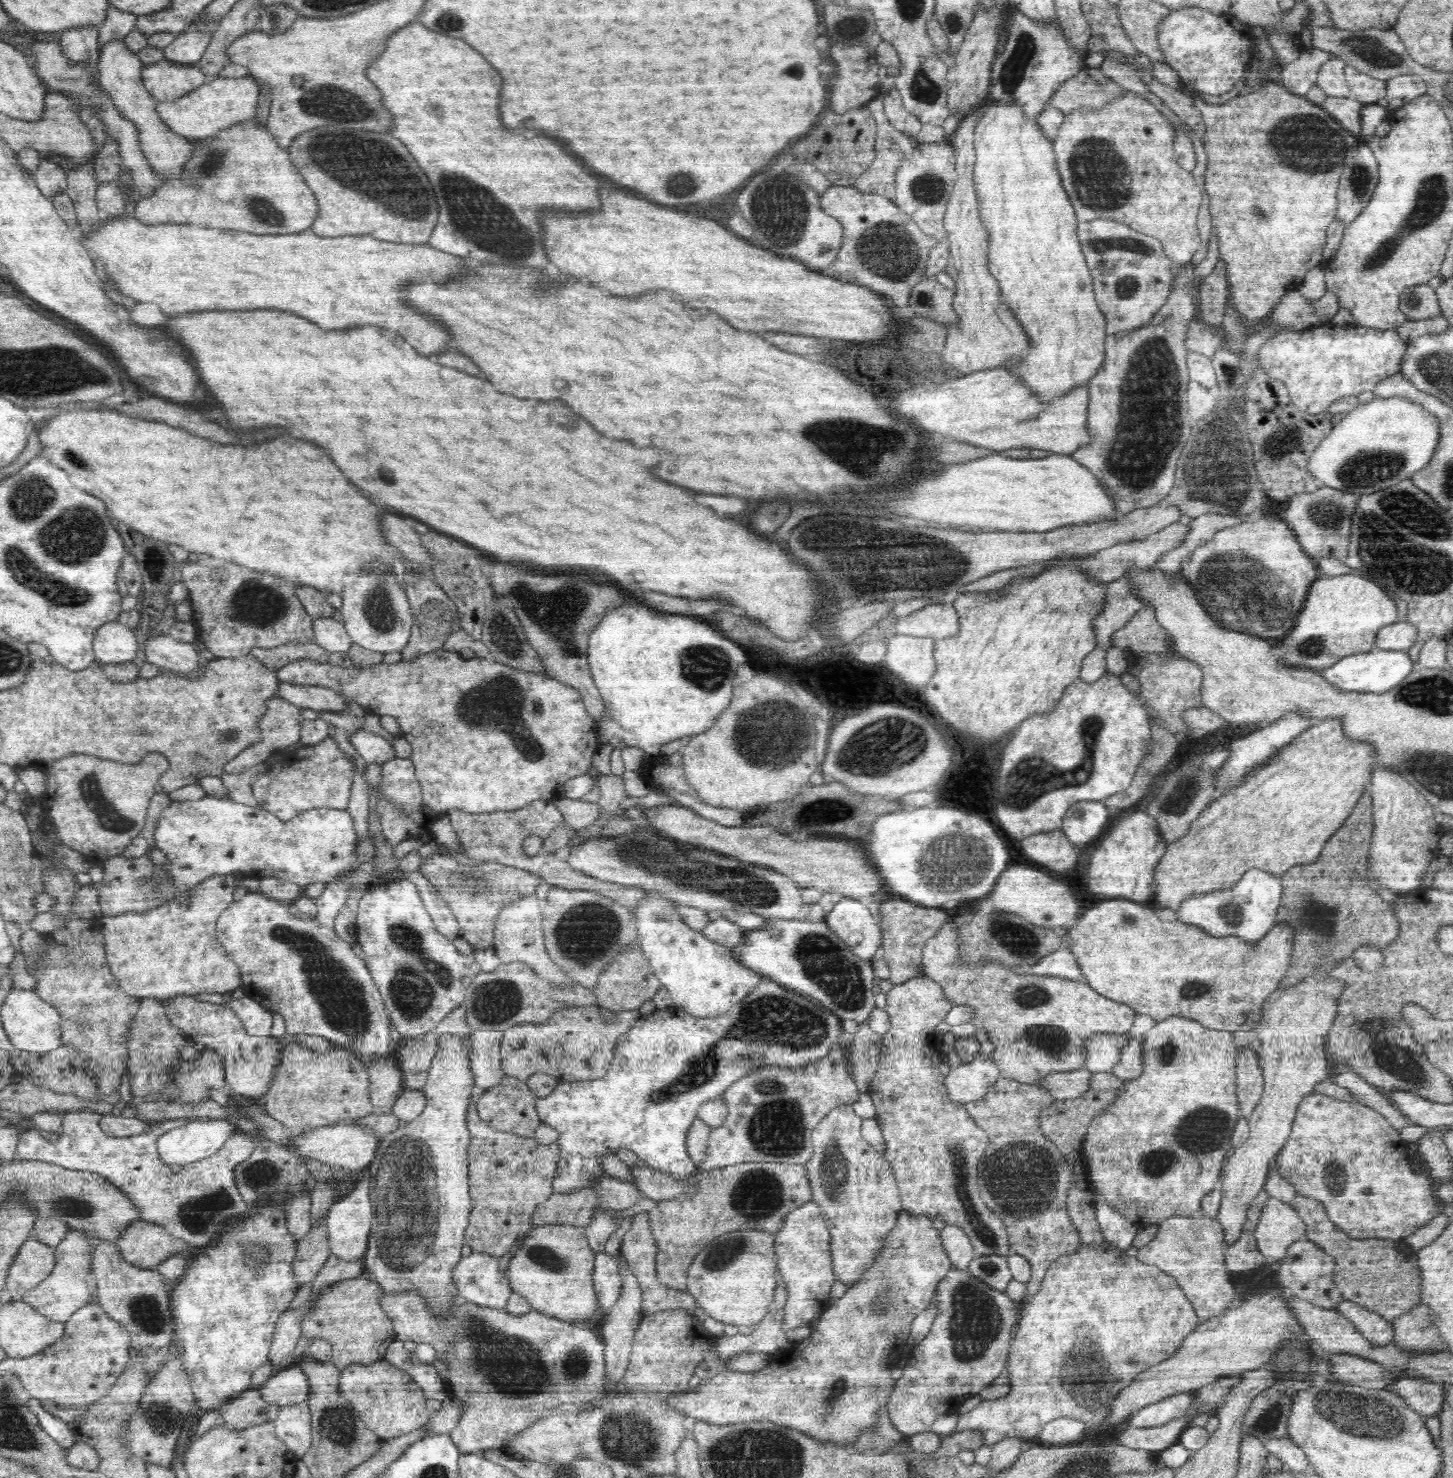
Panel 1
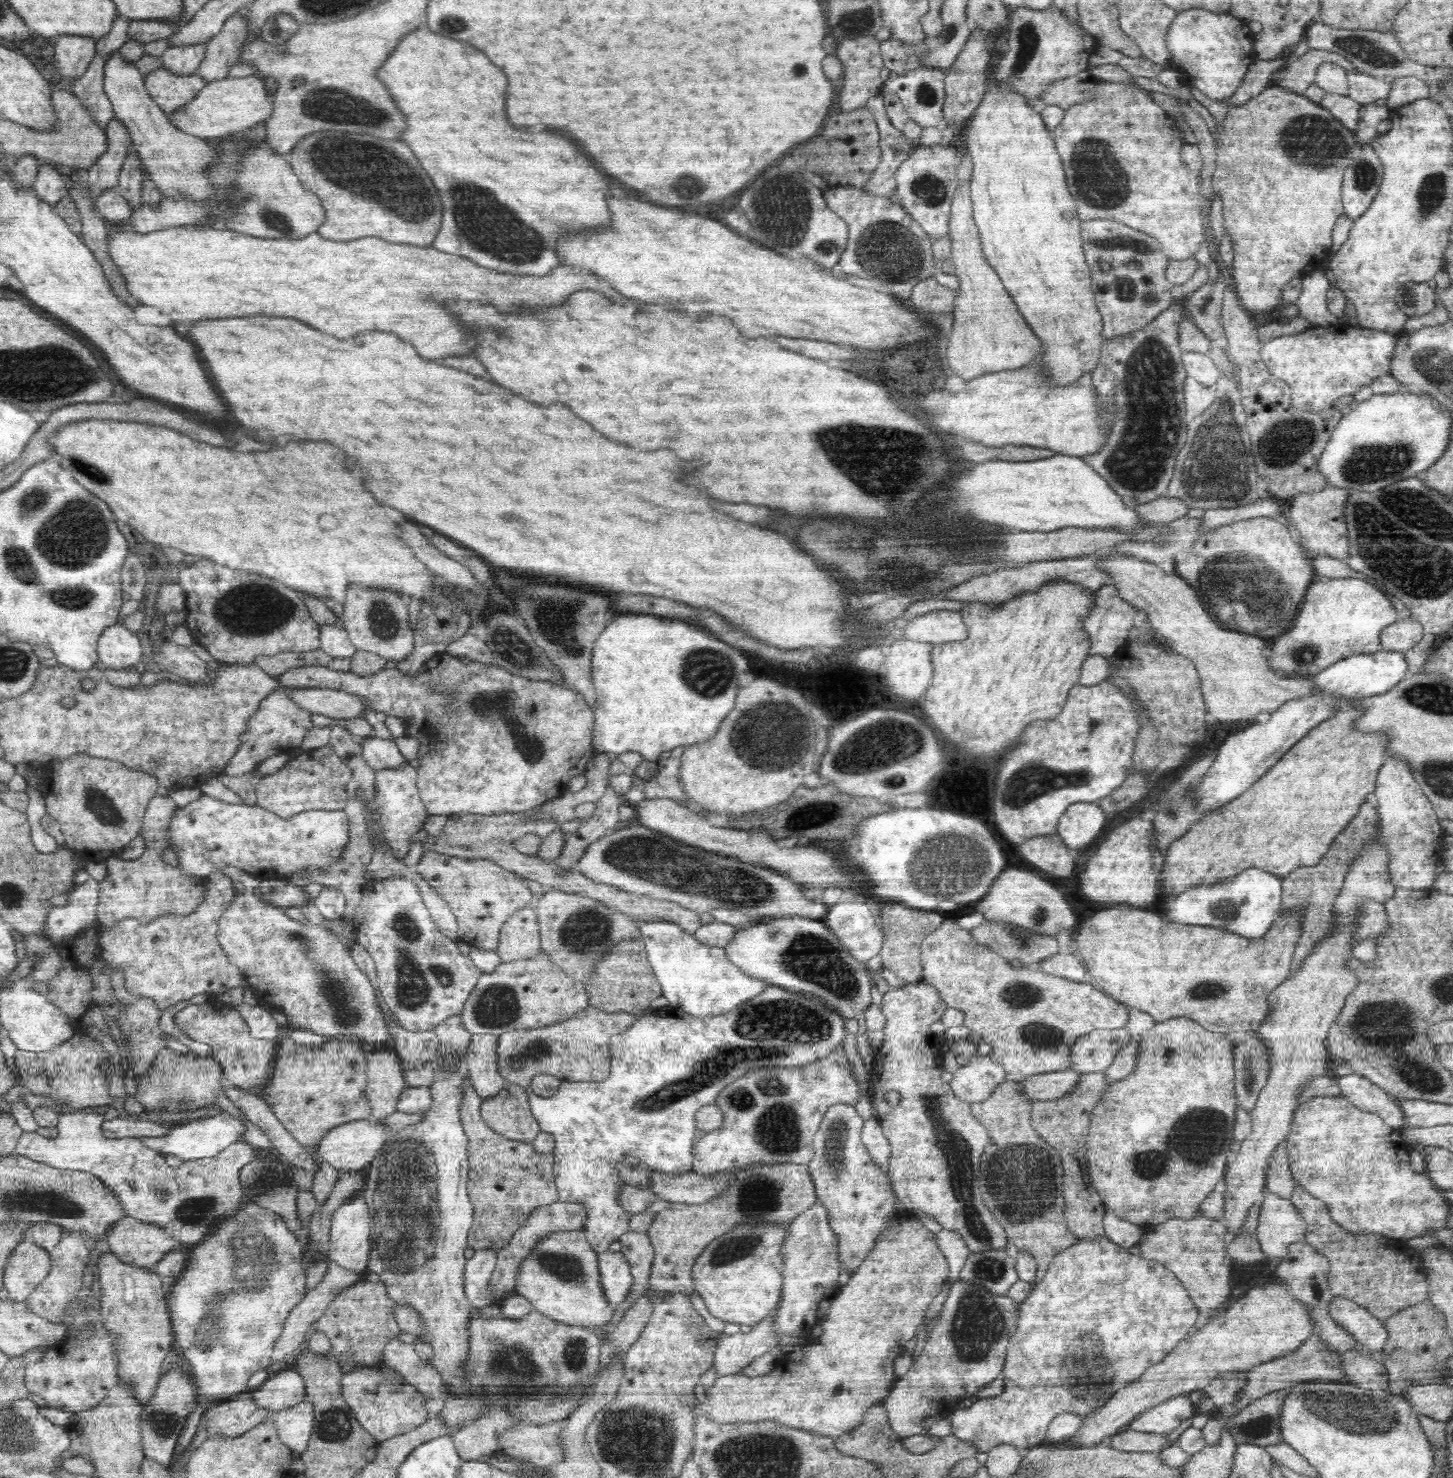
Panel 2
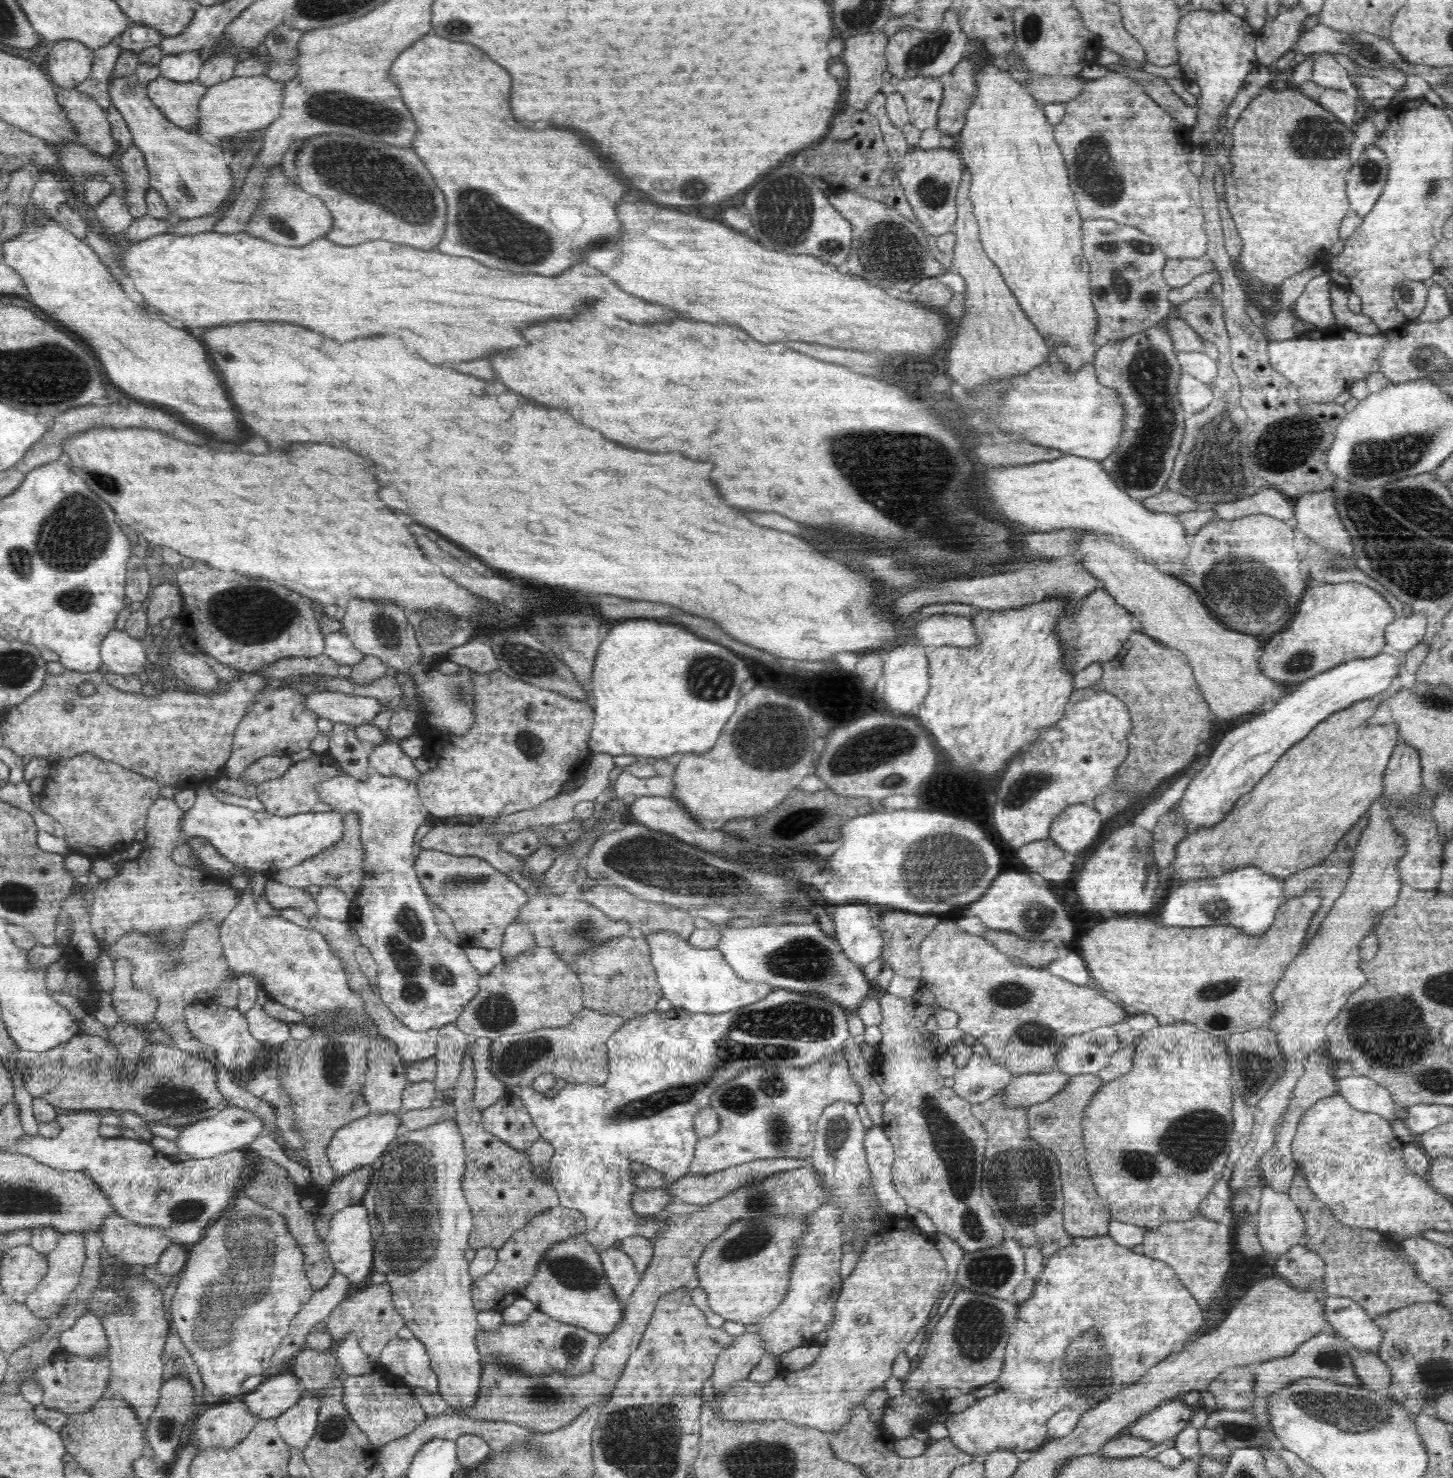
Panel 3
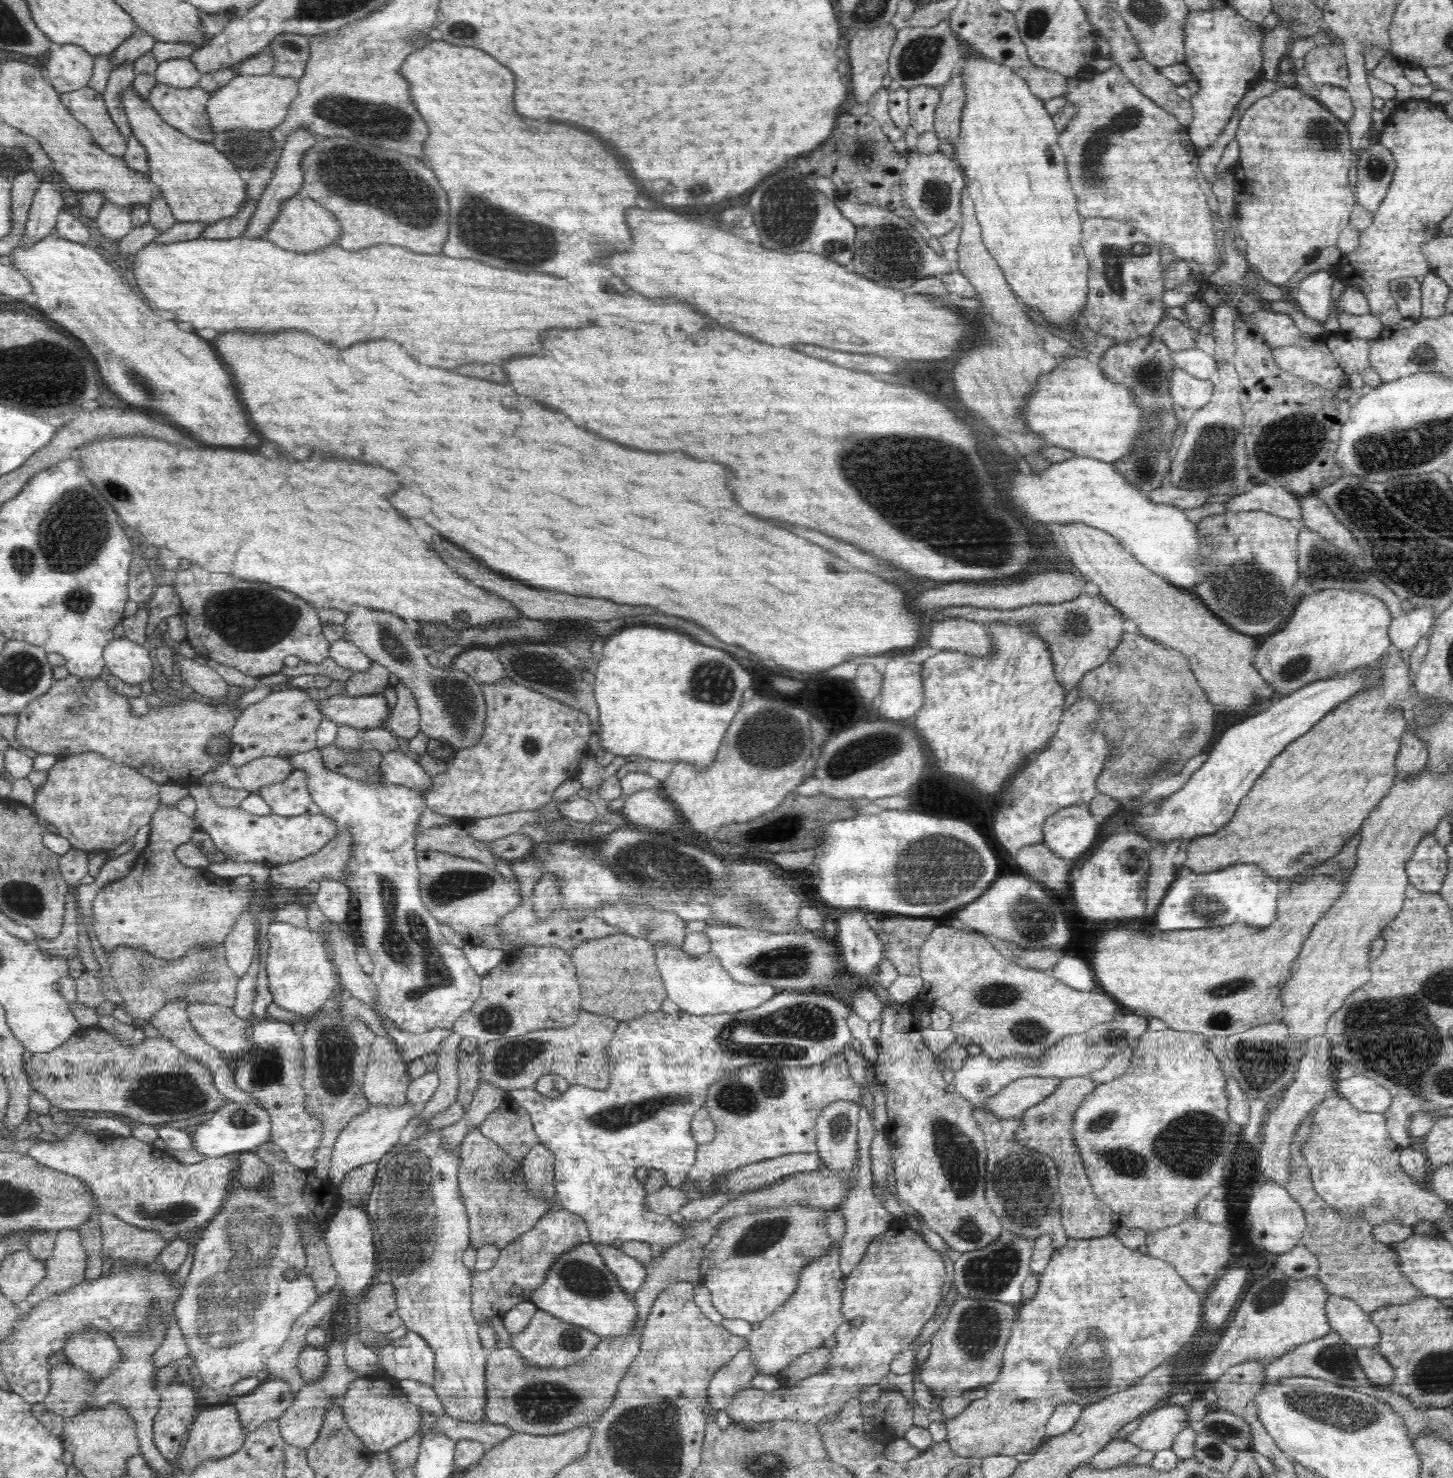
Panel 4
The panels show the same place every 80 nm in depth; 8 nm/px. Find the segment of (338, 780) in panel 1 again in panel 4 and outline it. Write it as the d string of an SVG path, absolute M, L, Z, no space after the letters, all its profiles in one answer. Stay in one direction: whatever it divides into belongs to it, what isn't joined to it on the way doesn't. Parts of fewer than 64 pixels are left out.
M293 769L288 778L263 786L257 793L268 803L272 813L280 817L321 814L321 809L314 803L308 791L308 778L310 773Z

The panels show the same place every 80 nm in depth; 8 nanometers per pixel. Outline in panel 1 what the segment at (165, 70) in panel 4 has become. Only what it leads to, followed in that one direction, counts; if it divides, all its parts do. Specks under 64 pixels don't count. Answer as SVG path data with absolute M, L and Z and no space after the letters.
M195 19L163 48L164 58L180 65L196 65L206 52L214 29L210 21Z

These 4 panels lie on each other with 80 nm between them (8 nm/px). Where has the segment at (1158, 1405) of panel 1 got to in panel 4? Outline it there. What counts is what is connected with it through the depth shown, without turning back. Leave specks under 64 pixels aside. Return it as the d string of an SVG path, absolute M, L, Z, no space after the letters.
M1168 1404L1144 1414L1138 1428L1128 1434L1126 1439L1139 1446L1140 1450L1157 1453L1172 1449L1176 1434L1189 1424L1186 1407Z

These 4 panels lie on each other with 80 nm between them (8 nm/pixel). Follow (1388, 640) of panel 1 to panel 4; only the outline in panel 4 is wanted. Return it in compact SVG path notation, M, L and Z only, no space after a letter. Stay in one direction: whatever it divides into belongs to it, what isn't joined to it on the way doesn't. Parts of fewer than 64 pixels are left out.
M1415 607L1393 618L1388 628L1389 640L1398 651L1413 650L1420 638L1428 636L1434 624L1433 608Z

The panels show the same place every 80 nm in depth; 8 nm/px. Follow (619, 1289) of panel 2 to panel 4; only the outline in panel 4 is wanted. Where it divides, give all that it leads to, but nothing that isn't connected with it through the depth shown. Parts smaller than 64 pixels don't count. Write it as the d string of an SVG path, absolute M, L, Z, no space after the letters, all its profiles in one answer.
M594 1244L594 1246L624 1293L633 1295L636 1290L640 1290L646 1278L647 1266L613 1245Z

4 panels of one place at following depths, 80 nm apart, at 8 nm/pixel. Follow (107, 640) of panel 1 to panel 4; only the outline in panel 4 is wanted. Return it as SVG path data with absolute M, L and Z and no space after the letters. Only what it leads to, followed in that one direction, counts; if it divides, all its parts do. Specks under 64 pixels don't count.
M113 638L106 644L103 650L105 670L107 674L114 675L130 685L148 687L149 678L152 674L152 660L148 654L149 645L138 645L128 638Z

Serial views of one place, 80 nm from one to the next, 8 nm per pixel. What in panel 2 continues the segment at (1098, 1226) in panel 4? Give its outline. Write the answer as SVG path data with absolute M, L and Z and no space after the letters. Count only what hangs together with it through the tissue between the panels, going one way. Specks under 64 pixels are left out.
M1104 1072L1084 1073L1078 1086L1072 1090L1072 1094L1066 1094L1056 1100L1035 1101L1032 1104L1032 1127L1044 1142L1050 1144L1060 1155L1064 1167L1064 1220L1068 1229L1080 1239L1090 1240L1105 1236L1103 1227L1105 1204L1089 1177L1086 1141L1088 1128L1090 1128L1090 1116L1096 1106L1102 1102L1111 1084Z

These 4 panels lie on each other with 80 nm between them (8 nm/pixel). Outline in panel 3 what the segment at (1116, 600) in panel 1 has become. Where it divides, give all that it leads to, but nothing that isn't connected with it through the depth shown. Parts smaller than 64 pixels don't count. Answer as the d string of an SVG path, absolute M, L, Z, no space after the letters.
M1098 589L1088 597L1068 604L1068 614L1064 614L1056 622L1056 633L1060 637L1062 647L1066 649L1064 667L1075 674L1093 662L1106 662L1118 654L1128 636L1132 634L1132 613L1124 606L1116 604L1106 589Z

